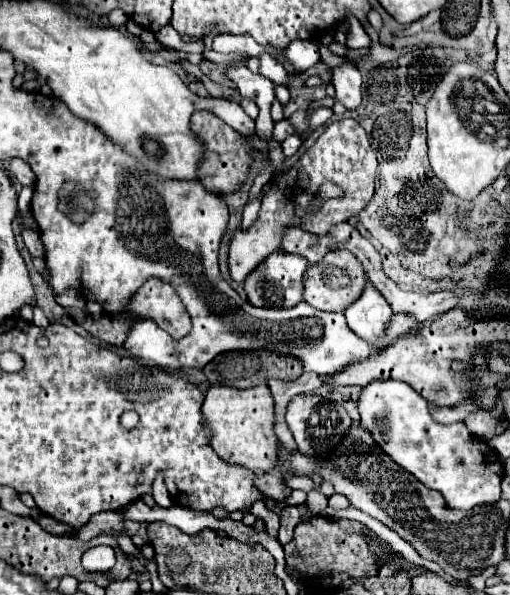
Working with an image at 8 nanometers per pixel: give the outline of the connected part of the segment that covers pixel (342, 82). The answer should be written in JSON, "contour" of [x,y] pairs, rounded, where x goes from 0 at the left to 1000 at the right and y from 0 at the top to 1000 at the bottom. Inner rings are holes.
{"contour":[[[667,109],[651,116],[651,143],[659,153],[655,165],[637,163],[624,170],[612,170],[612,183],[620,180],[649,182],[665,170],[678,183],[702,183],[710,173],[710,129],[698,109]]]}

